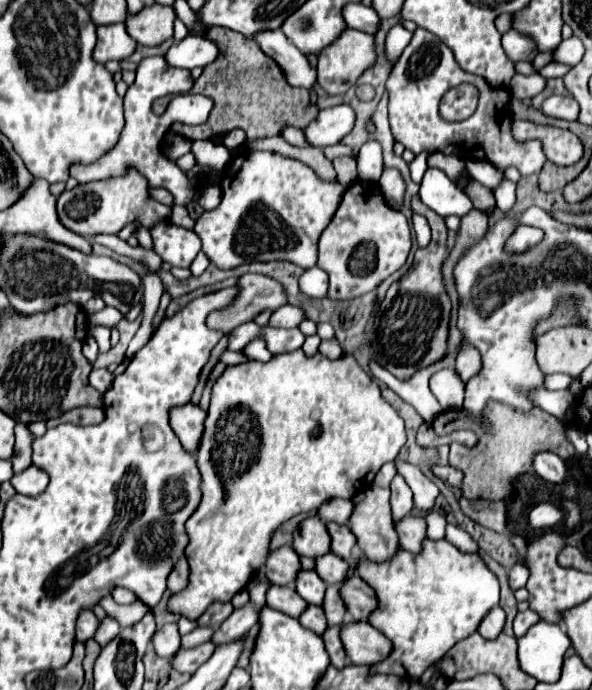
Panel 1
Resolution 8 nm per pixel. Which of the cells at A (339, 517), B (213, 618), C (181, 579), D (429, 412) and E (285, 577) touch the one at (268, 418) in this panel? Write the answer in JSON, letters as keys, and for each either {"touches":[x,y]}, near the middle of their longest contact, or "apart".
{"A":{"touches":[331,499]},"B":{"touches":[210,605]},"C":{"touches":[189,577]},"D":{"touches":[372,375]},"E":{"touches":[267,559]}}

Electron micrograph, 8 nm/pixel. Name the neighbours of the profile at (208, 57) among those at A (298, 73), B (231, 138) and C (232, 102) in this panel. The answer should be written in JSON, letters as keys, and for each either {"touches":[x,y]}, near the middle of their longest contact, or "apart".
{"A":"apart","B":"apart","C":{"touches":[218,49]}}

